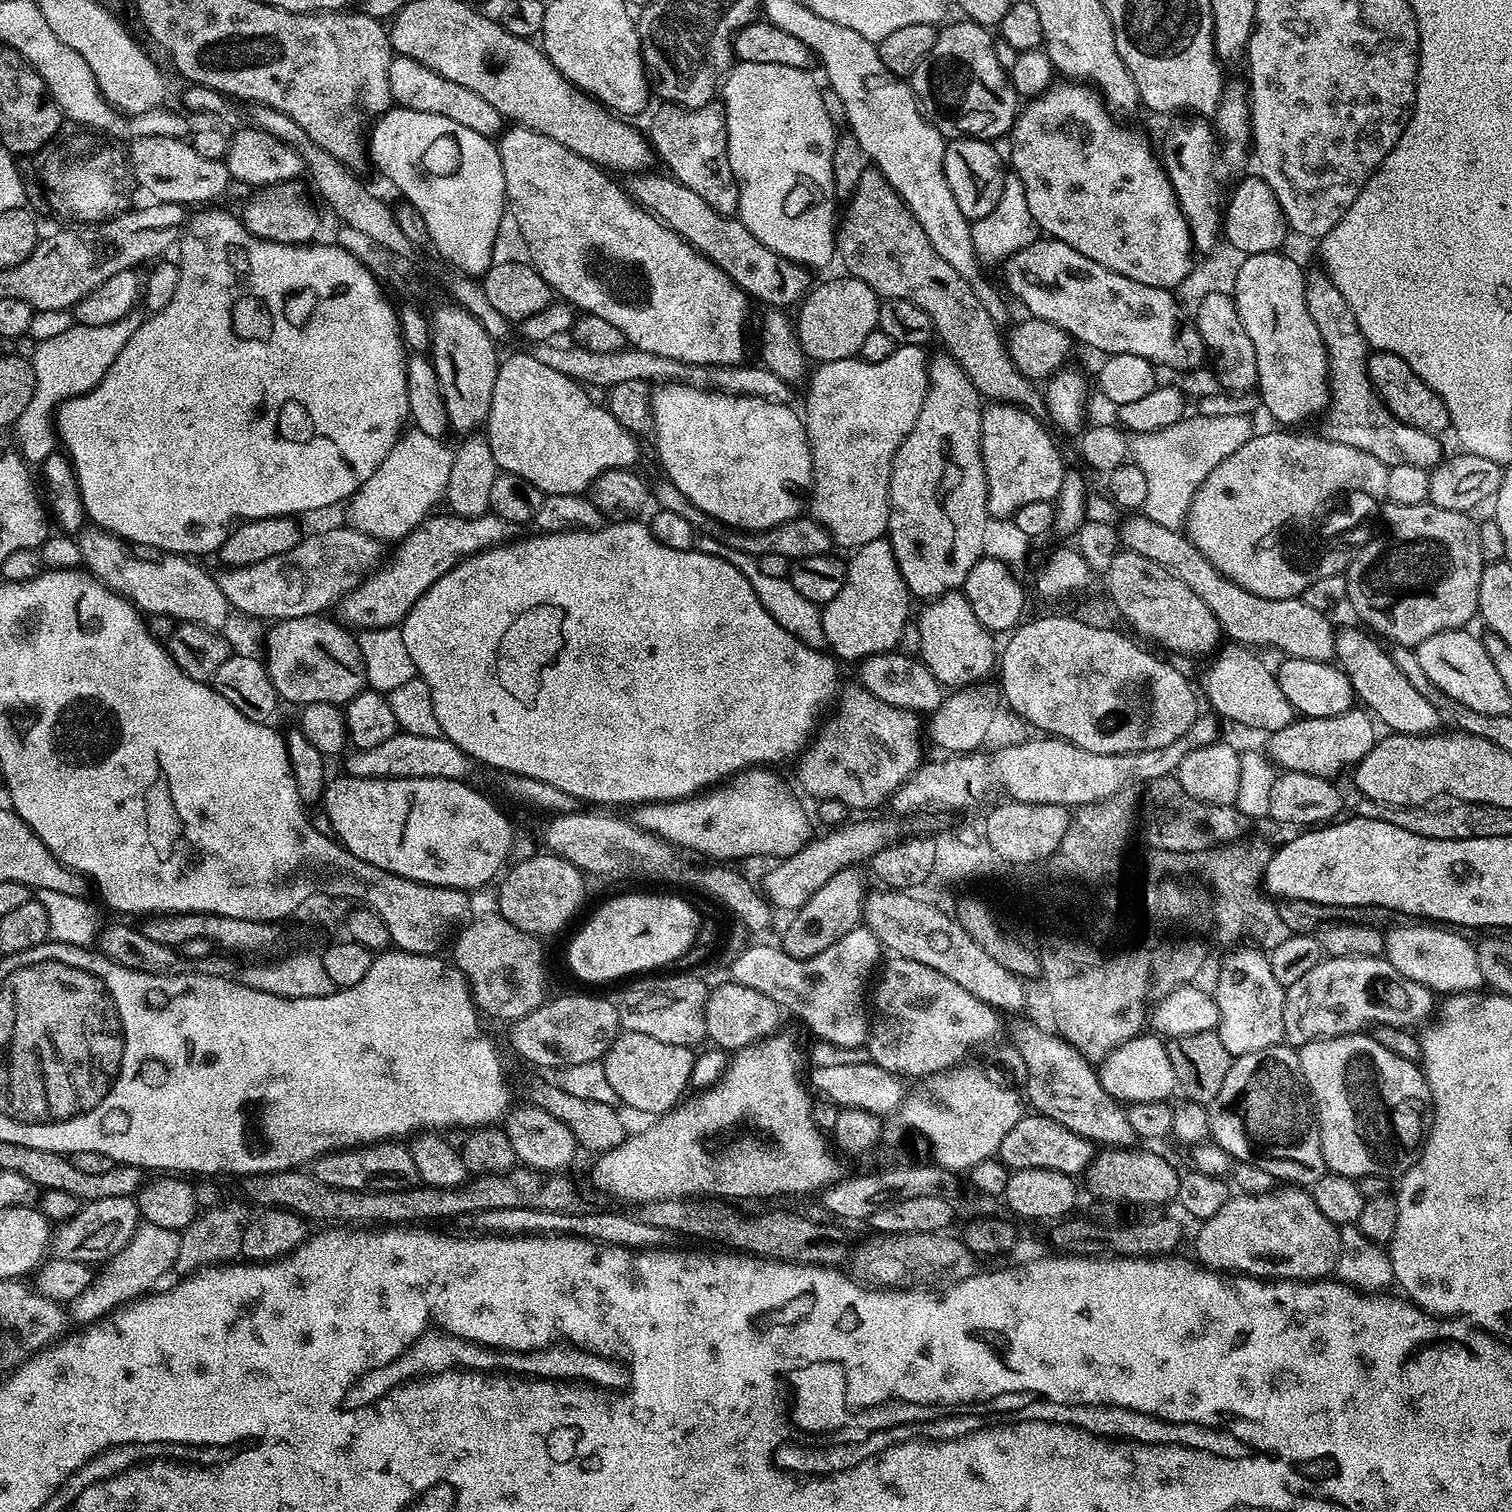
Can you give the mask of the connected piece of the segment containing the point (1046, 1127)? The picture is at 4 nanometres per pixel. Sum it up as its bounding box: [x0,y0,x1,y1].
[998,1115,1097,1178]

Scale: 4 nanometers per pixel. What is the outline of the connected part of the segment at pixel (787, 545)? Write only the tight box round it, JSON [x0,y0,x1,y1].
[654,478,834,562]

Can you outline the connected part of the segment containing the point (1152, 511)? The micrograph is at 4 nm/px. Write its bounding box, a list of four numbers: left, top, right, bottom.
[1129,414,1258,531]

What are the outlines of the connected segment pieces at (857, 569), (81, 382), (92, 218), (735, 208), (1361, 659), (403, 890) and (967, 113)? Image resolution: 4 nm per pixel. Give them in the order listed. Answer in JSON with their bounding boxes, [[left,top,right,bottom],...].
[[820,538,910,662],[12,312,142,466],[34,122,137,226],[650,103,740,218],[1334,627,1441,736],[348,856,469,956],[910,18,1018,142]]

